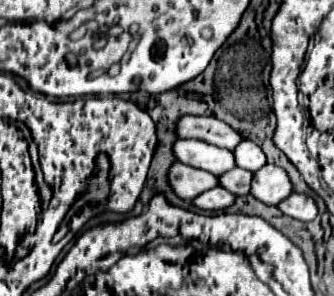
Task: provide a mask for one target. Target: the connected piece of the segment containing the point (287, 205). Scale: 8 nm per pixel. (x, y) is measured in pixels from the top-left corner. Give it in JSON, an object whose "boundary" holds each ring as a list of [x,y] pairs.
{"boundary":[[[300,193],[288,195],[282,203],[278,203],[278,209],[284,215],[290,215],[290,217],[294,217],[298,221],[312,221],[318,215],[314,199],[308,197],[308,195],[300,195]]]}

